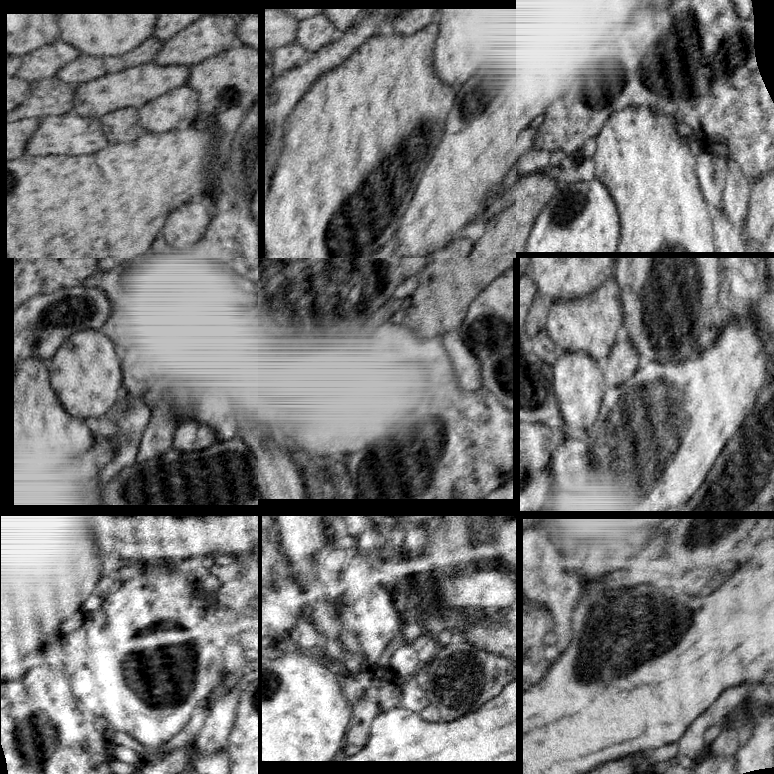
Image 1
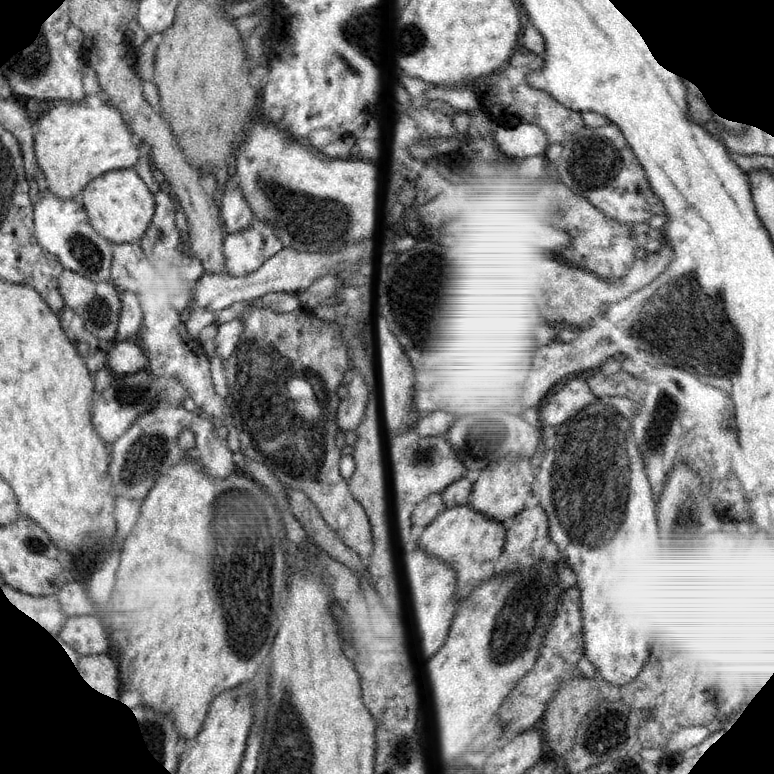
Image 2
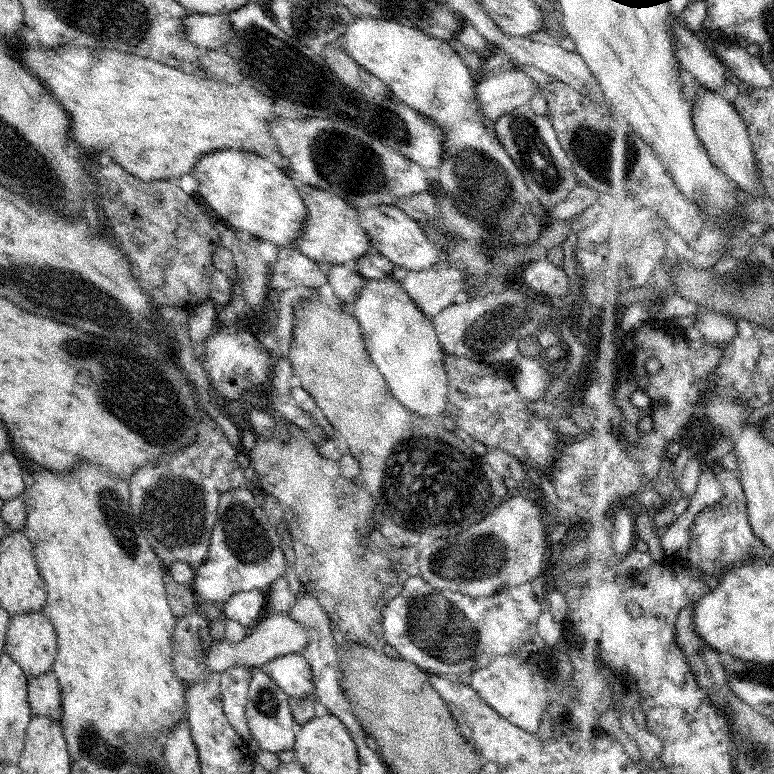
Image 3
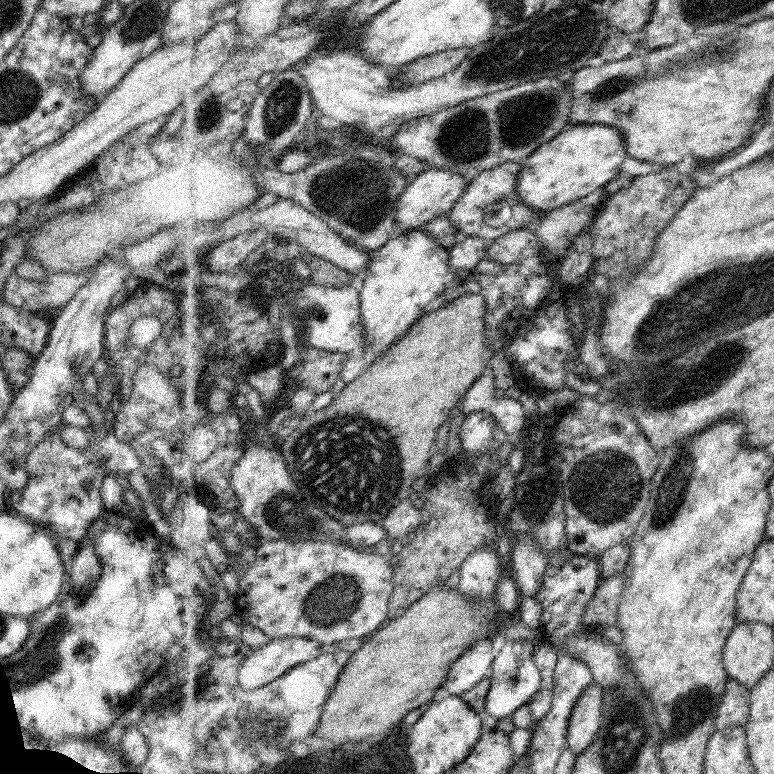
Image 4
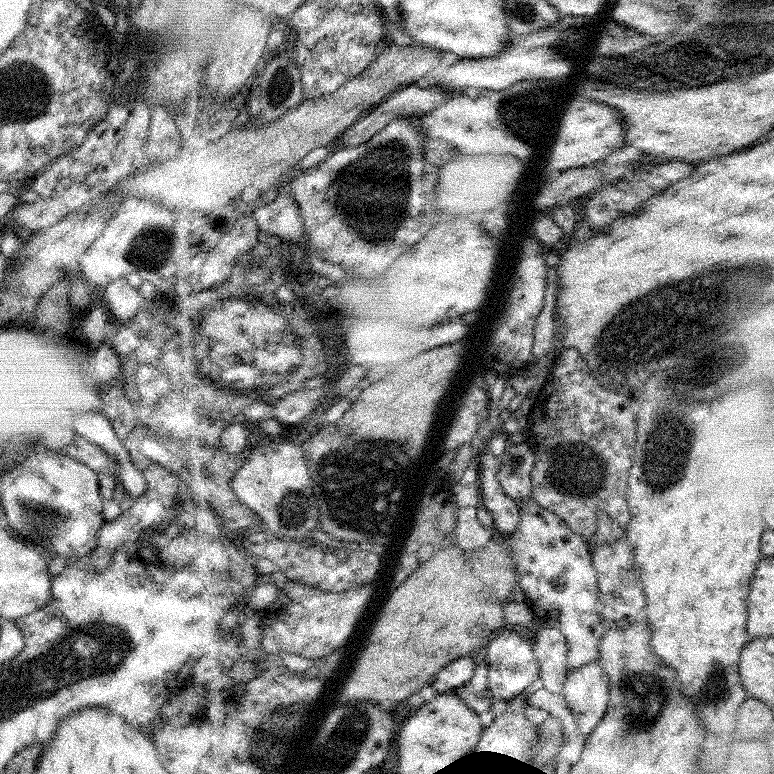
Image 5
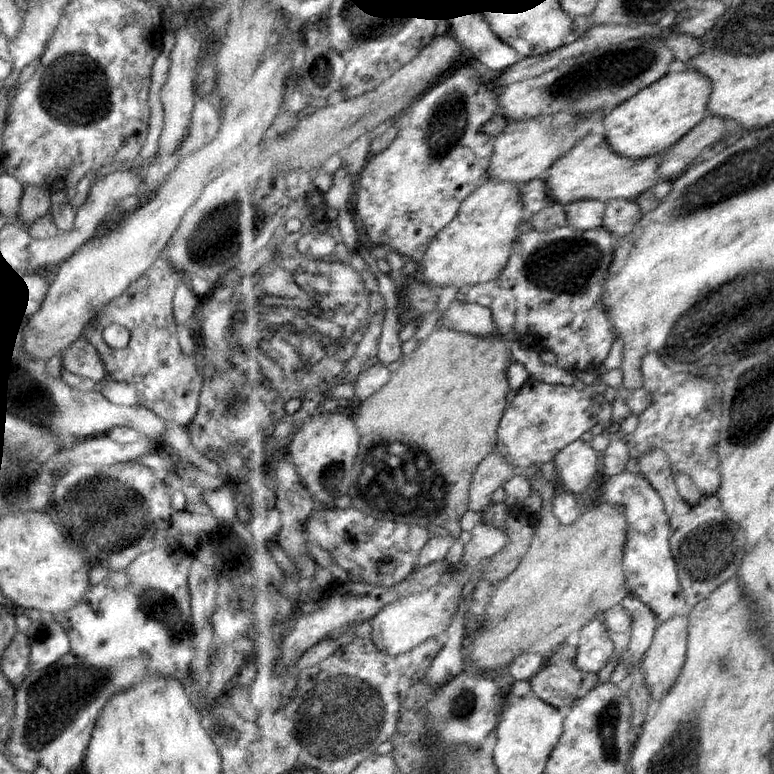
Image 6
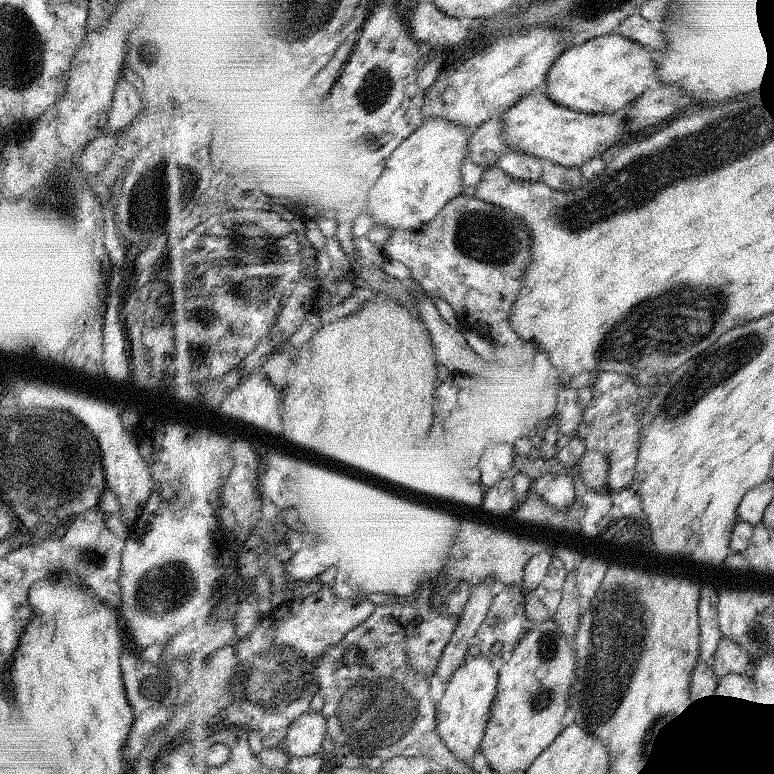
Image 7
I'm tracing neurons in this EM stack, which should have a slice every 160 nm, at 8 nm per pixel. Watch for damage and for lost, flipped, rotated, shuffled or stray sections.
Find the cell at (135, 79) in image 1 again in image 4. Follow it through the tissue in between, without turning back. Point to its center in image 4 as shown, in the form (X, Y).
(773, 731)

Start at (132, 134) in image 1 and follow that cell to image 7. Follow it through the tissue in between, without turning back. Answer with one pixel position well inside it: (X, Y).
(731, 658)

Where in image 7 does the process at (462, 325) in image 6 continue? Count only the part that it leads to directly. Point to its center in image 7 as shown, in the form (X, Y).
(452, 349)

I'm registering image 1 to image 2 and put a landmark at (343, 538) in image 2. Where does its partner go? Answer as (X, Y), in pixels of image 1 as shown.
(450, 239)

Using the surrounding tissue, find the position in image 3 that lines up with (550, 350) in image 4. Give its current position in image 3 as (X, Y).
(245, 368)

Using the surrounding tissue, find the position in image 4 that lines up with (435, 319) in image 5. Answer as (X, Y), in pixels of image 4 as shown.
(395, 312)

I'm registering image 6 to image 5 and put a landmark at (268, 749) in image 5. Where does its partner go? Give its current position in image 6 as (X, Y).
(313, 727)

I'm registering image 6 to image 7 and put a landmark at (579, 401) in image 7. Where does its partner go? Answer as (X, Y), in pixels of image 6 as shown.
(655, 402)

